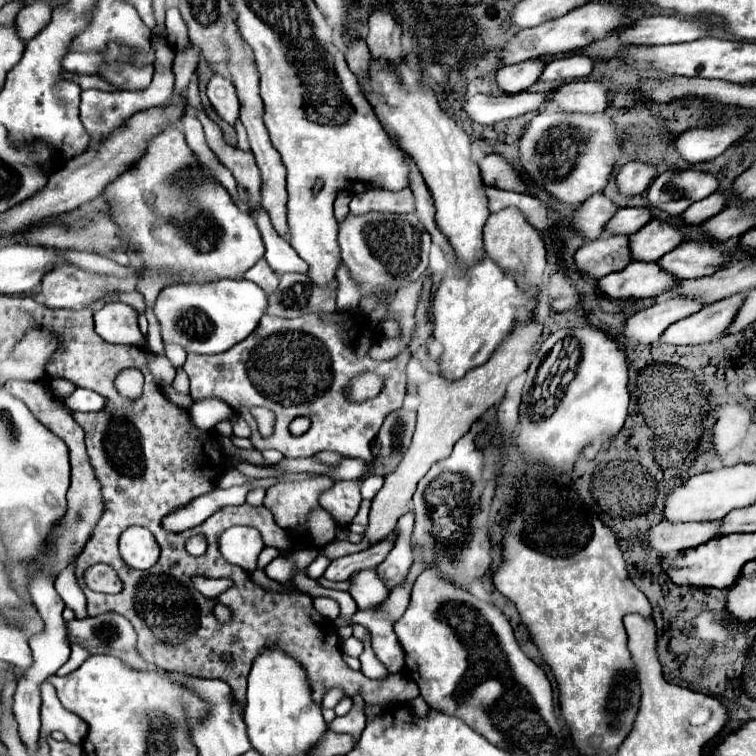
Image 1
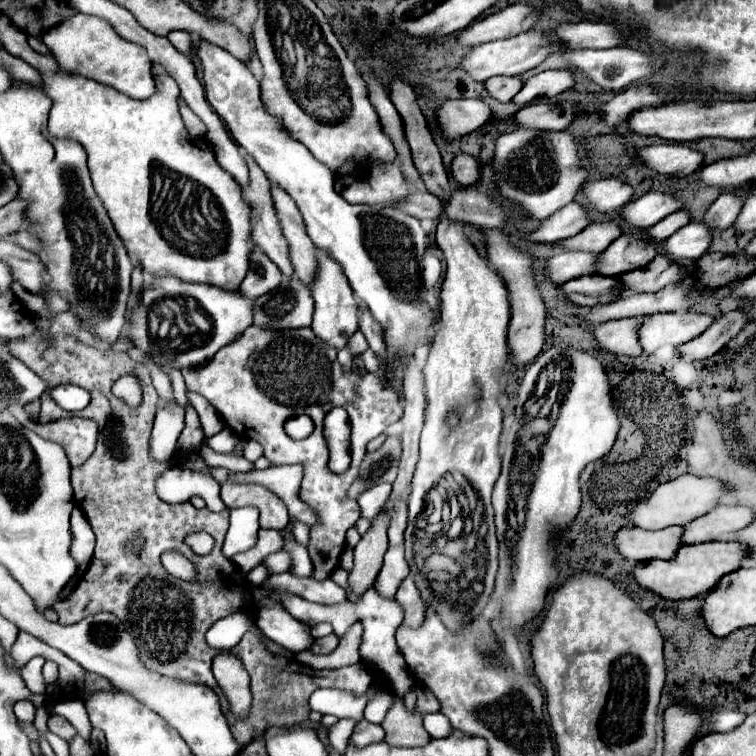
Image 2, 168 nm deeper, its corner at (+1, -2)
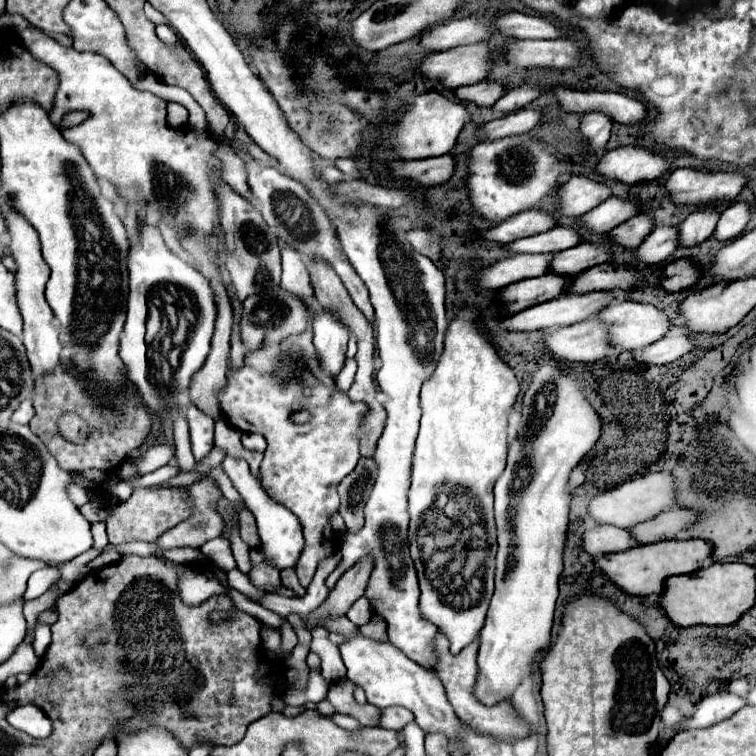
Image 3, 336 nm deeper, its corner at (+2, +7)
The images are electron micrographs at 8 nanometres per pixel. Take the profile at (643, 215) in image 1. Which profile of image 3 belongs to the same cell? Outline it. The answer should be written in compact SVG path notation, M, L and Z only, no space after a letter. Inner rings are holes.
M553 227L551 231L533 235L533 237L525 237L525 239L517 239L515 243L509 243L507 249L511 253L557 253L563 249L571 249L575 245L579 245L581 233L575 227Z

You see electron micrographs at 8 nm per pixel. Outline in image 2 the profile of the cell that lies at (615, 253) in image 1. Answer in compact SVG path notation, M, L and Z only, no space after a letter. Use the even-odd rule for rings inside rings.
M562 252L546 260L546 276L554 284L564 284L572 278L594 274L592 266L598 254L592 252Z

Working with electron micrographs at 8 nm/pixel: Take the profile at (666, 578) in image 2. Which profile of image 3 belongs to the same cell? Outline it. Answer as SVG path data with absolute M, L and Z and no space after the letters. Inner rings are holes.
M673 539L651 545L639 545L625 553L611 553L595 557L597 567L601 567L613 583L617 583L629 595L661 595L665 591L665 579L673 575L689 575L699 569L699 563L711 557L713 545L705 543L705 539Z

